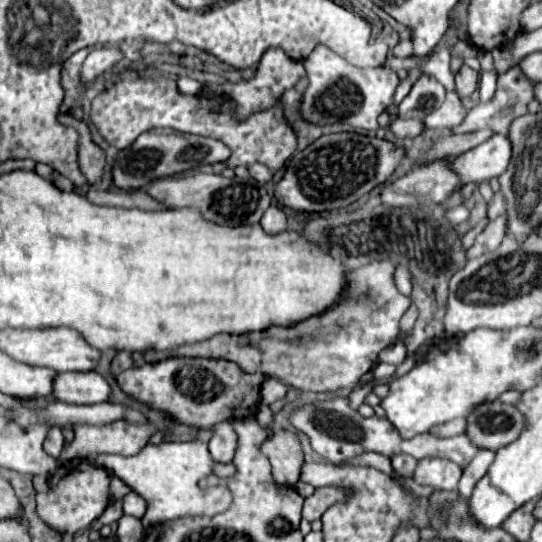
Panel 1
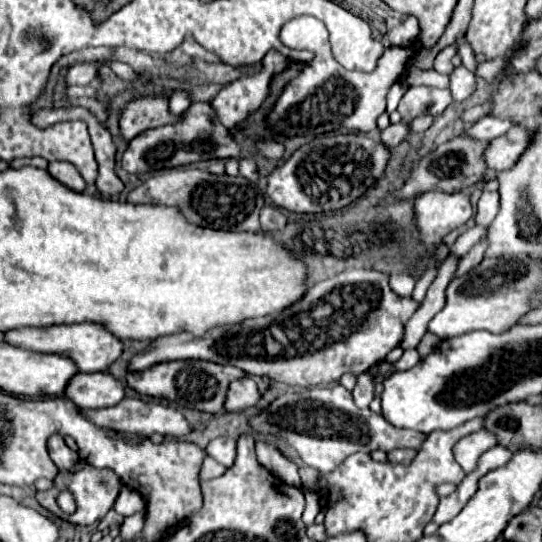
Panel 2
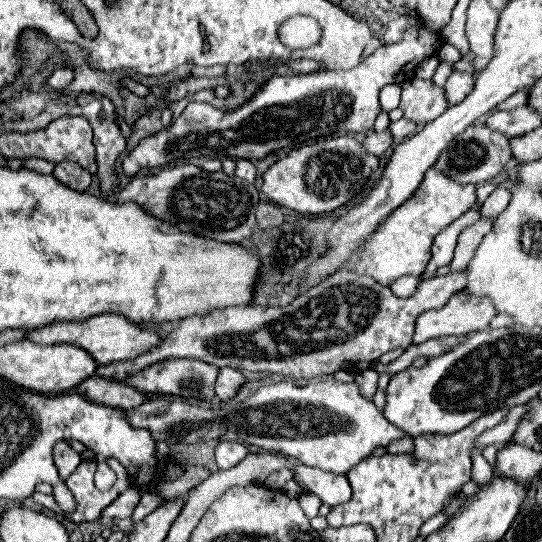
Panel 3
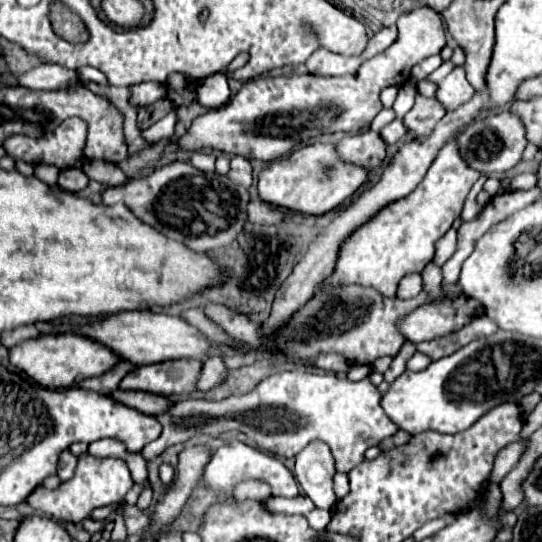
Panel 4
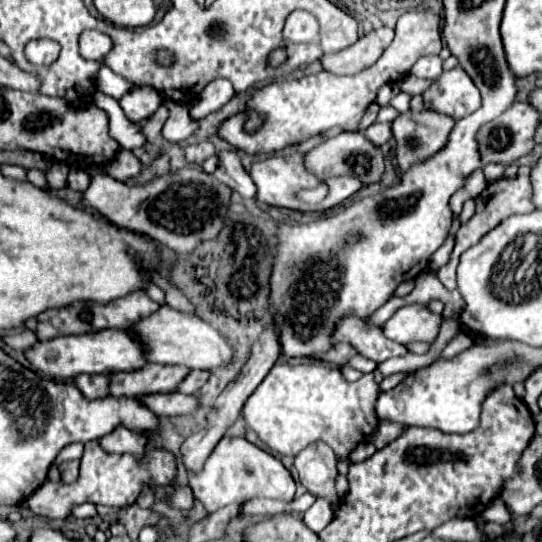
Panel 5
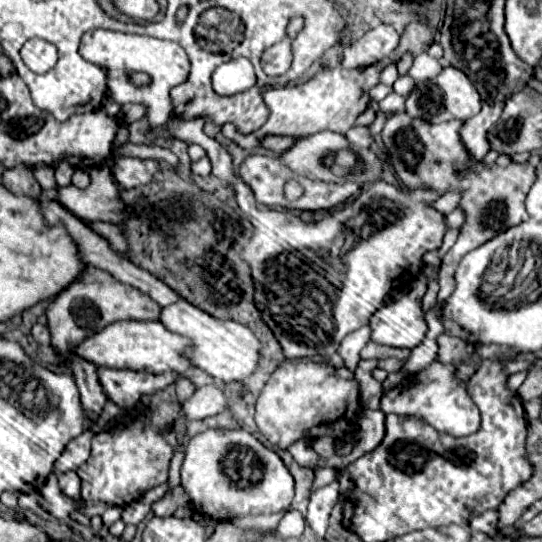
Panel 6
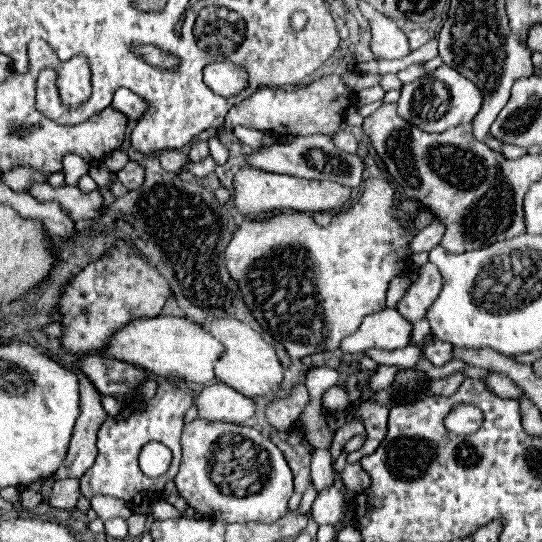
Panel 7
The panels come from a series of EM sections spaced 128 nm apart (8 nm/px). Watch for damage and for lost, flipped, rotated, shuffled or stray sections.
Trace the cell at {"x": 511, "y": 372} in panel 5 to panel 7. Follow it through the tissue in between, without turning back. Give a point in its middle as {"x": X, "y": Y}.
{"x": 466, "y": 420}

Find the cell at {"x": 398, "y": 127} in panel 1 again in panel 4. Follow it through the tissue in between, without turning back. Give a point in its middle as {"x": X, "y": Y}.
{"x": 368, "y": 150}

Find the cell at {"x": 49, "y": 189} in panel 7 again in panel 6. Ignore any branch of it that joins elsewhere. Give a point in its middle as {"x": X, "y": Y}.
{"x": 100, "y": 202}

